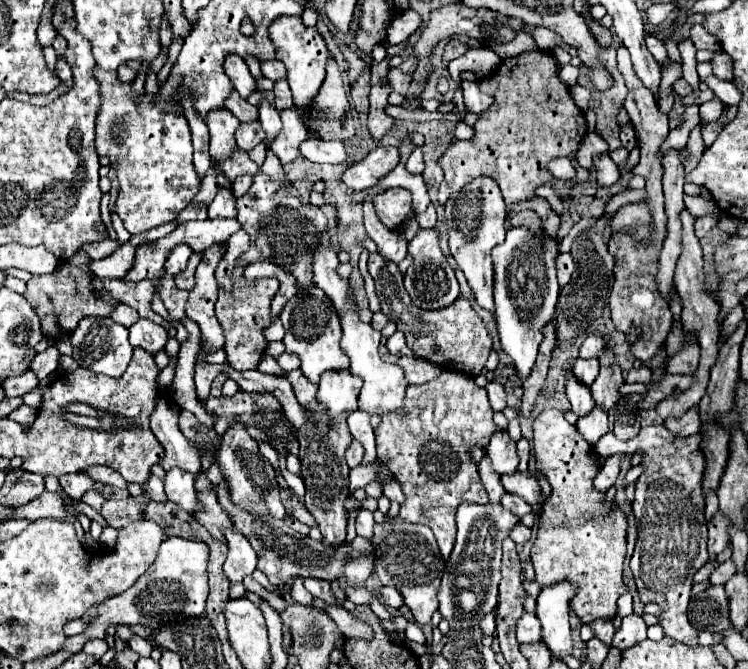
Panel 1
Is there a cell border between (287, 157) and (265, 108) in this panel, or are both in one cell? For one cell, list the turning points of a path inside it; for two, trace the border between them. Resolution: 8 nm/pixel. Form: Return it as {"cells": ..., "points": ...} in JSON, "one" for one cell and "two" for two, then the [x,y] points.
{"cells":"two","points":[[269,148],[270,144],[274,143],[276,136],[278,136],[278,134],[280,134],[280,132],[282,131],[283,124],[279,111]]}

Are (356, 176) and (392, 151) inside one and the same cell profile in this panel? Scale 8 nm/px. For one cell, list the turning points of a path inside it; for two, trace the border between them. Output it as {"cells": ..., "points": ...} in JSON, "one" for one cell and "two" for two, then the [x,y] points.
{"cells":"one","points":[[375,166]]}

